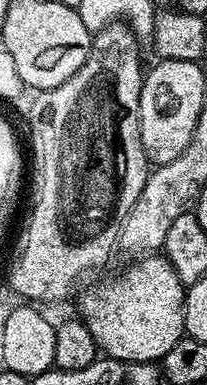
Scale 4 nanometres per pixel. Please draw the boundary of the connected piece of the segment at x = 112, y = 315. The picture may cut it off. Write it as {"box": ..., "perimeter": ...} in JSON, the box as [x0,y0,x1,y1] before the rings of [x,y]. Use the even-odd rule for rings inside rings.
{"box":[80,255,186,362],"perimeter":[[[164,255],[144,256],[142,260],[130,263],[130,268],[118,280],[101,280],[93,284],[81,296],[80,319],[95,338],[98,349],[108,359],[130,360],[130,362],[161,362],[165,355],[185,336],[183,306],[186,285]]]}

